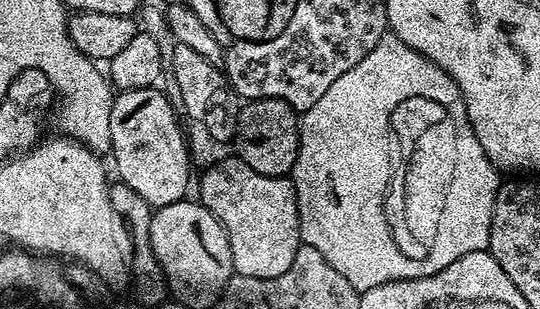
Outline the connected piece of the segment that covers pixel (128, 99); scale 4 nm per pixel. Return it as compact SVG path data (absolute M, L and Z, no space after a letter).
M160 86L120 92L111 105L111 156L117 166L116 178L135 189L135 193L139 193L139 197L143 197L143 201L147 201L153 209L178 203L190 194L189 147L185 144L185 135L177 117L178 112Z

